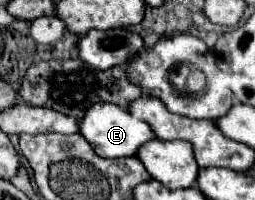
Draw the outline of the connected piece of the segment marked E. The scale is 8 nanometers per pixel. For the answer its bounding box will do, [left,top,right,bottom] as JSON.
[79,102,153,158]

